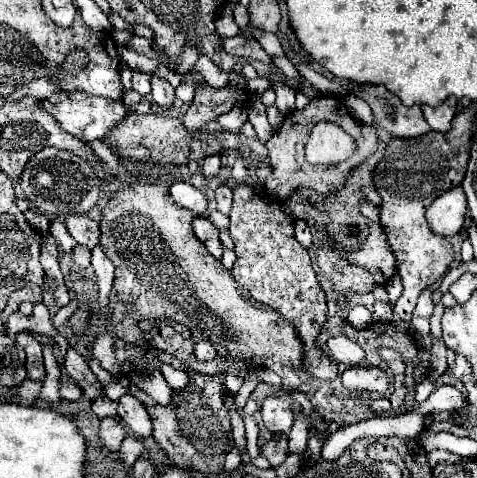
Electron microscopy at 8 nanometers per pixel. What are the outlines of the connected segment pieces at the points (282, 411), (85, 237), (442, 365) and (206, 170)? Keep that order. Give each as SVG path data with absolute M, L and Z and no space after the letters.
M269 396L261 404L261 418L263 418L263 424L265 424L265 428L269 432L289 434L289 430L293 426L291 404L287 400L283 400L283 398Z
M67 216L65 226L69 234L87 248L95 248L99 244L99 224L87 216Z
M437 340L431 348L431 372L429 372L429 380L437 382L447 370L447 346L443 344L443 340Z
M207 156L207 158L201 162L201 174L203 174L205 178L217 176L219 170L221 170L221 160L219 160L219 156Z

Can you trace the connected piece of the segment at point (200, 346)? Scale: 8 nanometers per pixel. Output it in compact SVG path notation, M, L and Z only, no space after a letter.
M197 340L195 348L193 348L193 354L195 354L197 360L205 360L207 362L207 360L215 360L217 358L217 348L207 340Z

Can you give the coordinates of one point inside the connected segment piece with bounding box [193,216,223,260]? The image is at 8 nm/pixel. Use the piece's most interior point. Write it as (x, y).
(206, 232)

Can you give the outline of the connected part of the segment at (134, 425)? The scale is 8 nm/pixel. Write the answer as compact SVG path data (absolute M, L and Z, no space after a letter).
M125 394L119 400L119 418L139 436L139 438L149 438L153 428L151 428L151 416L147 414L145 406L141 400L137 400L131 394Z

